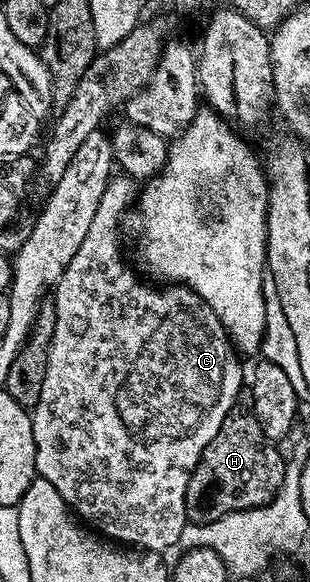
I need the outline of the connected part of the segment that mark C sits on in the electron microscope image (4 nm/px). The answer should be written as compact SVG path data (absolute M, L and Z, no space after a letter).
M125 174L111 175L108 186L104 190L104 198L100 198L100 206L96 206L92 226L88 226L88 234L84 234L84 242L80 242L80 250L72 254L72 262L68 262L64 274L58 279L53 289L56 330L52 334L52 350L48 354L48 374L44 374L44 390L40 390L40 402L36 402L36 406L32 409L34 441L36 442L36 472L41 479L52 482L52 486L56 486L64 502L69 504L71 509L91 529L97 530L103 537L122 546L165 553L166 548L172 546L174 548L179 543L181 531L188 523L186 495L190 476L198 465L198 460L202 457L202 452L208 446L208 442L216 438L228 410L232 410L232 406L243 391L244 376L242 380L241 364L243 361L231 342L226 328L220 322L220 318L216 318L212 306L208 306L208 302L200 298L200 294L196 294L191 288L177 282L169 286L158 286L162 288L153 288L152 285L145 284L126 265L126 260L122 257L122 236L118 233L118 219L129 208L131 211L136 200L136 188L134 192L134 187L136 184L131 177Z

